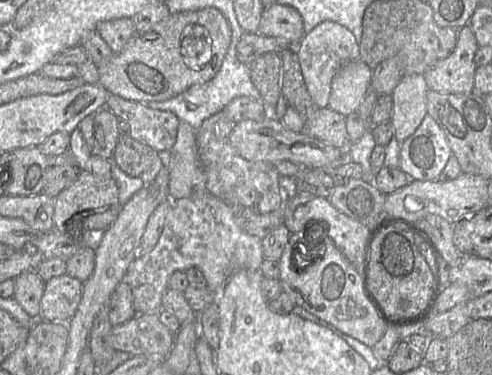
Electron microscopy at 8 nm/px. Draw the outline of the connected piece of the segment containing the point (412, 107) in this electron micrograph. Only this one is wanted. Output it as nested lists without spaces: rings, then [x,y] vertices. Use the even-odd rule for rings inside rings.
[[[423,74],[403,76],[395,87],[391,122],[399,144],[414,133],[427,114],[427,91]]]

